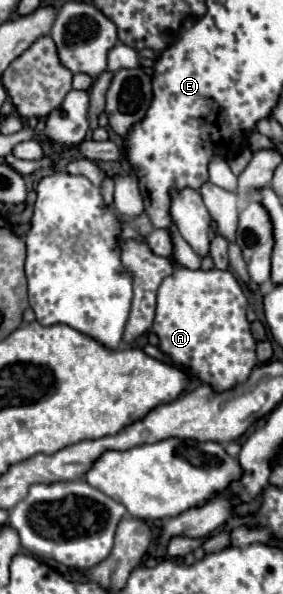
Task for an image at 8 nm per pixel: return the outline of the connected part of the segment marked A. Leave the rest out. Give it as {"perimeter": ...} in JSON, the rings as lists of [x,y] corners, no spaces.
{"perimeter":[[[178,268],[174,274],[162,280],[158,288],[156,300],[156,318],[154,332],[158,334],[158,348],[166,358],[180,368],[186,368],[202,382],[208,382],[212,390],[232,390],[232,386],[240,386],[240,382],[248,380],[248,374],[258,366],[256,360],[256,340],[250,332],[250,322],[246,320],[248,300],[228,270],[188,270]]]}

